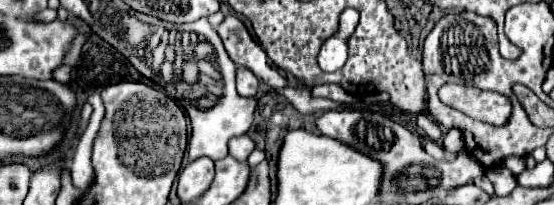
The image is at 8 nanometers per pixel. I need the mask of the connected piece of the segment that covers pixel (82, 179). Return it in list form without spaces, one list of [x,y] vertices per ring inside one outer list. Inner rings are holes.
[[[93,92],[87,100],[89,100],[89,104],[93,104],[93,114],[89,118],[87,128],[83,130],[83,134],[79,138],[77,152],[75,152],[75,158],[71,162],[71,178],[73,178],[73,184],[77,188],[85,188],[85,186],[89,186],[93,182],[91,148],[93,148],[93,140],[95,140],[95,136],[99,132],[101,120],[105,116],[105,108],[103,108],[103,102],[101,102],[100,92]]]

